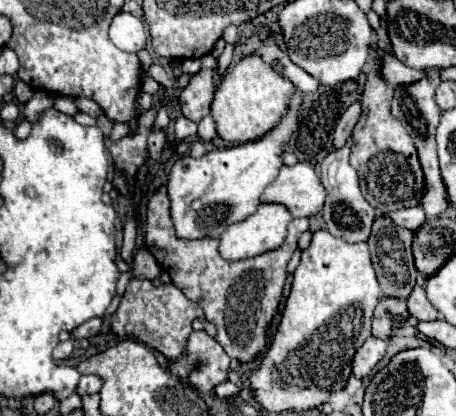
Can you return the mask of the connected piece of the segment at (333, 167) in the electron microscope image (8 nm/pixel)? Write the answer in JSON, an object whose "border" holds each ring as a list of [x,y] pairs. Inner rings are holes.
{"border":[[[350,137],[341,150],[333,150],[321,162],[321,182],[325,184],[327,190],[331,186],[331,192],[327,194],[327,200],[325,200],[325,206],[321,212],[323,220],[327,224],[327,230],[333,236],[339,236],[339,238],[347,240],[349,244],[367,242],[367,238],[371,234],[371,224],[375,220],[375,208],[363,198],[363,194],[359,190],[359,182],[357,182],[357,172],[349,164],[349,152],[351,152],[353,144],[354,142]]]}

